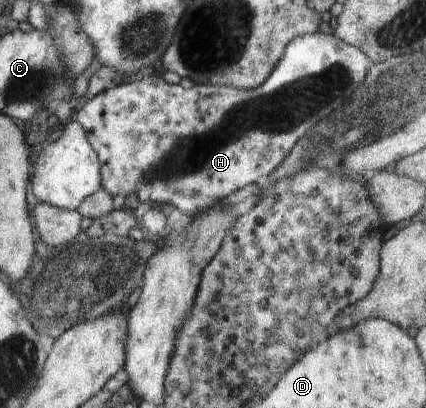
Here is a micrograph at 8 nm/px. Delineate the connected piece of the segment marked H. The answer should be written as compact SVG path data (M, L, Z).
M316 32L315 34L304 34L292 38L288 43L283 56L271 71L268 79L255 87L254 89L240 89L232 86L220 86L219 84L195 85L185 89L180 84L168 84L162 78L156 76L143 77L139 81L132 81L117 85L112 89L103 91L88 100L84 107L73 113L73 119L79 122L84 128L88 141L92 149L97 153L101 165L102 188L104 188L112 197L118 194L128 195L136 193L140 202L146 200L156 204L170 204L176 206L182 211L185 219L191 219L192 216L204 210L212 209L219 201L222 201L230 193L238 191L246 185L256 182L258 177L272 174L273 171L287 158L294 144L306 136L313 127L320 123L327 115L330 115L366 77L366 73L374 63L371 59L357 47L344 43L335 34Z

